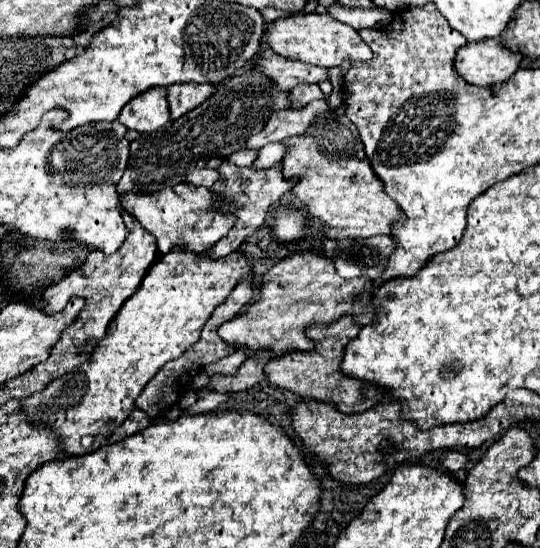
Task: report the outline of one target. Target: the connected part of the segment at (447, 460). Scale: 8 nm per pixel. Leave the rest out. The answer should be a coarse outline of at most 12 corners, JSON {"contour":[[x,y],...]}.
{"contour":[[446,450],[442,466],[450,472],[466,470],[468,458],[458,450]]}

